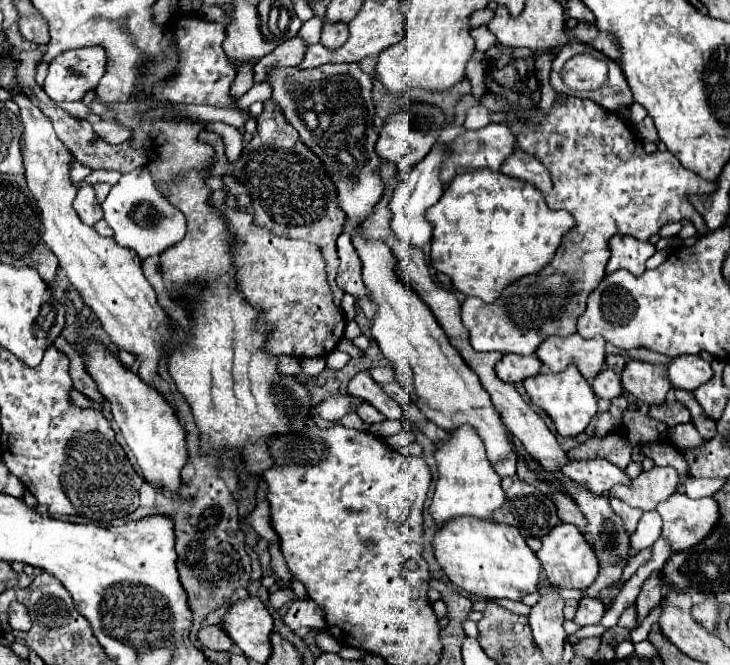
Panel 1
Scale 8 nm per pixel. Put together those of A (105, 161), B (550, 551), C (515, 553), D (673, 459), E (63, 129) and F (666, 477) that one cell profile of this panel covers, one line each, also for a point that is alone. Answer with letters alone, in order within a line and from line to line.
A E
B
C
D
F

